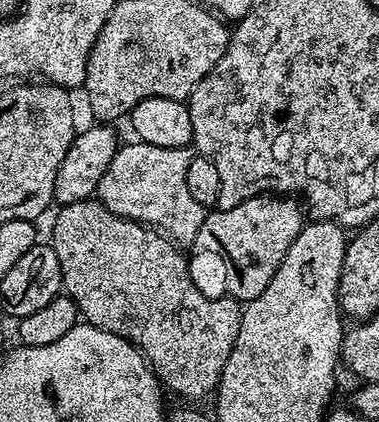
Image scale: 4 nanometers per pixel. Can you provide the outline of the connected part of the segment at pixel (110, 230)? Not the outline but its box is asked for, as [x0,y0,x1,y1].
[52,197,242,400]

